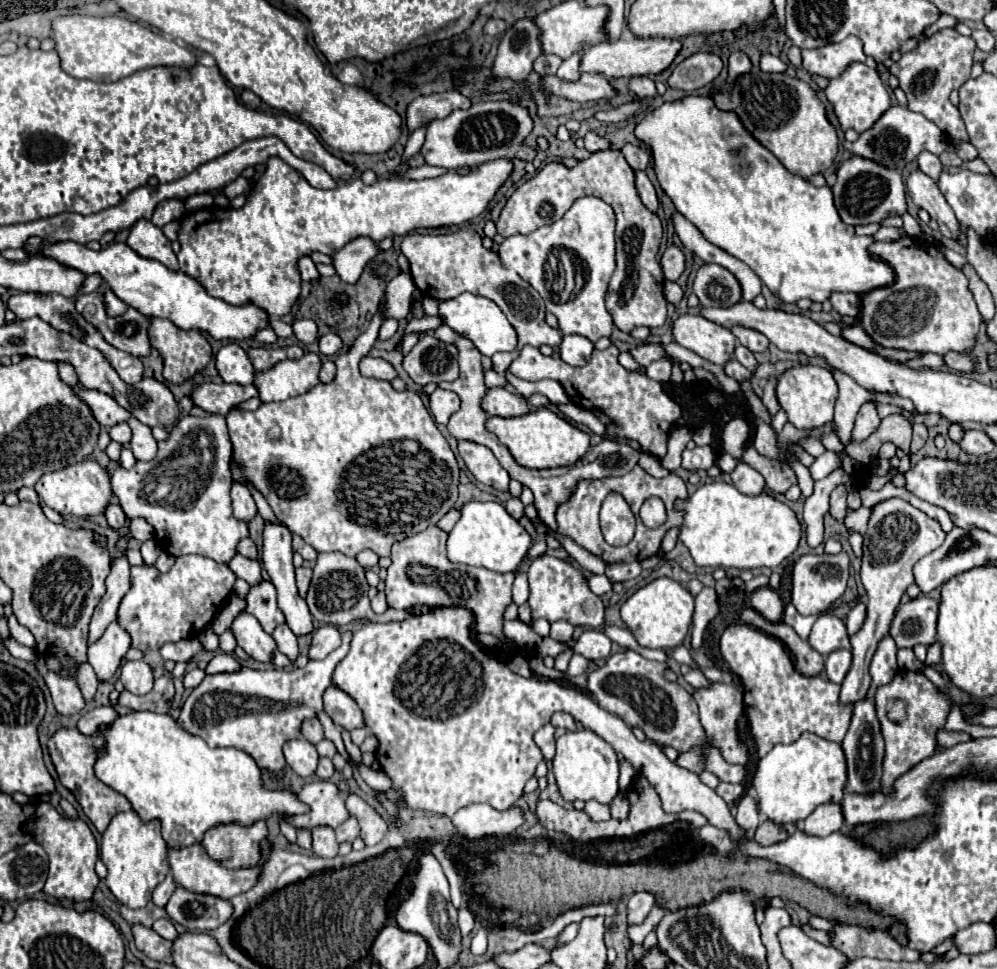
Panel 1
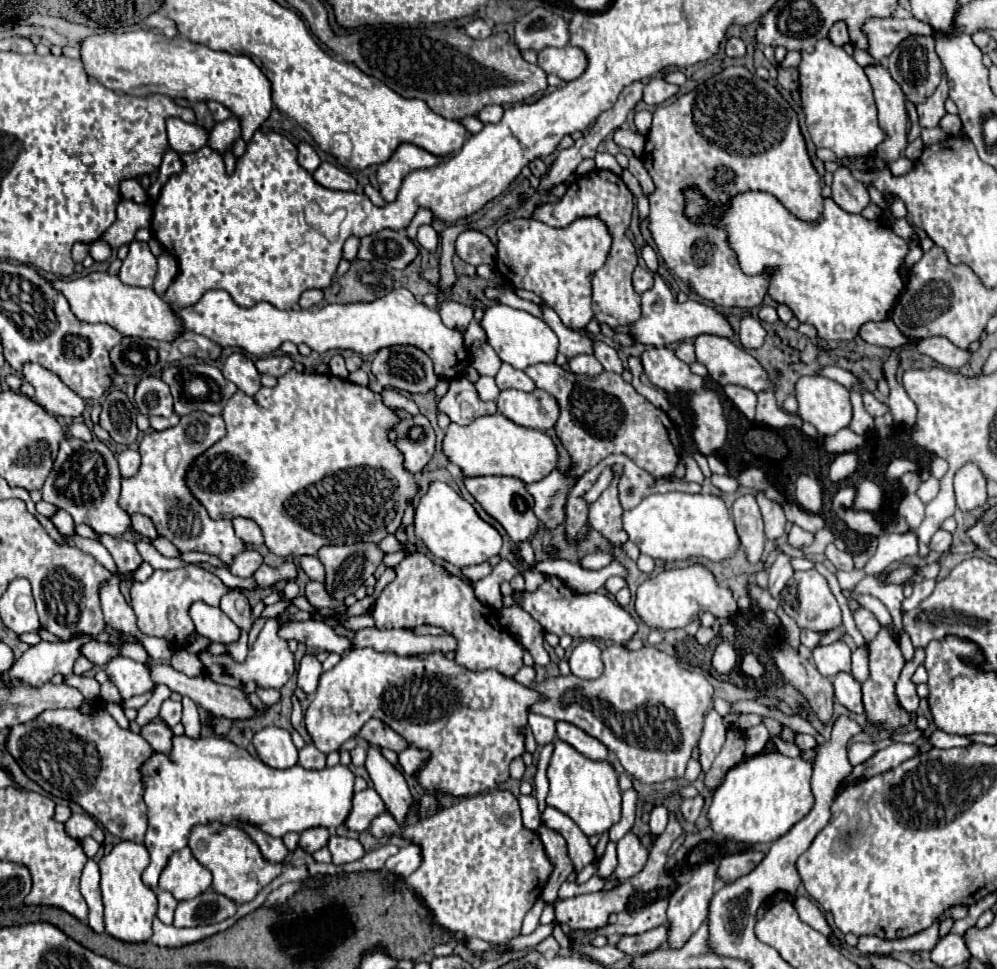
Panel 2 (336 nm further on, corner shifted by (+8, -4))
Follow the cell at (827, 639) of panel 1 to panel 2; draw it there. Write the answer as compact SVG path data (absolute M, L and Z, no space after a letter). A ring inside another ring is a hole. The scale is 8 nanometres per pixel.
M844 642L814 648L812 660L826 678L834 678L840 672L850 672L850 648Z

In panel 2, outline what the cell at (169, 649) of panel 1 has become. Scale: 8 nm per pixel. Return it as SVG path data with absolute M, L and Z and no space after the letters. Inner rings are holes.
M90 640L88 644L84 644L84 648L80 648L80 654L86 656L96 666L106 666L106 662L116 658L118 652L120 652L120 644L96 642L96 640Z

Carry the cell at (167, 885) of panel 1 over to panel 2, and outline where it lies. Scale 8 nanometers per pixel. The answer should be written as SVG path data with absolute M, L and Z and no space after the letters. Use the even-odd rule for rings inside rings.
M158 890L158 918L160 918L164 924L172 924L176 904L178 904L178 900L176 900L170 892Z

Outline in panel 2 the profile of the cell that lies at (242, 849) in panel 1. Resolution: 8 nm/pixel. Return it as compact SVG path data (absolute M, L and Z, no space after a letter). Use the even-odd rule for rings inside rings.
M198 824L190 832L190 842L188 846L192 848L192 854L200 864L204 864L214 880L212 880L212 890L228 896L236 904L244 904L256 898L256 894L268 886L276 876L282 874L282 864L272 864L268 862L262 854L260 848L252 842L252 838L242 832L236 824Z

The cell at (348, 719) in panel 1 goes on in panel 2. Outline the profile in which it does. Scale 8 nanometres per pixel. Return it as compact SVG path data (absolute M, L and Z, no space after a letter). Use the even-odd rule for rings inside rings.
M370 718L364 728L360 730L360 734L356 736L360 742L370 742L374 746L380 746L380 748L390 748L394 752L402 752L404 748L408 748L410 744L398 734L394 732L392 728L388 728L388 724L384 724L382 720L376 720L376 718Z

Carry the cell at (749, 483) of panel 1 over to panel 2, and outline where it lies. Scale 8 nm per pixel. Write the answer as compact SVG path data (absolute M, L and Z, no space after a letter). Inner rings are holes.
M752 494L740 496L732 506L732 518L734 518L736 534L740 538L740 544L746 552L748 562L752 562L752 564L760 562L766 538L764 538L762 516L760 516L760 508L756 504L756 498Z

